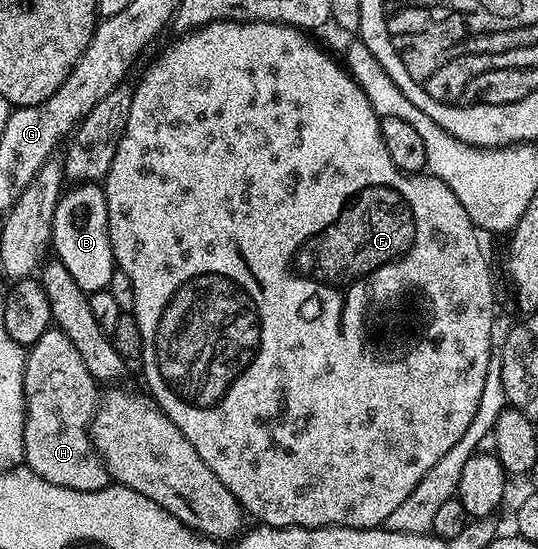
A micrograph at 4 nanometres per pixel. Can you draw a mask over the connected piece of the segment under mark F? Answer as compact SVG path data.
M211 22L184 33L180 42L175 42L163 54L163 59L155 63L132 89L132 108L129 111L128 124L125 126L121 144L117 144L117 156L109 164L105 179L107 191L107 215L109 216L109 240L118 270L125 272L133 284L134 316L141 328L143 357L141 367L147 377L147 386L151 389L150 397L156 406L177 424L177 428L197 448L197 456L209 464L209 468L233 492L248 515L251 514L264 526L344 526L358 530L374 530L382 527L387 517L398 508L421 484L425 472L461 440L469 428L473 416L477 416L477 404L481 400L481 391L485 388L485 372L489 368L489 356L493 349L491 333L495 330L495 282L491 279L491 266L479 247L480 231L469 220L469 212L453 196L453 192L440 178L432 178L426 173L402 174L389 160L389 148L381 136L380 117L369 104L362 88L355 79L339 66L327 54L322 54L304 31L285 26L282 22Z

